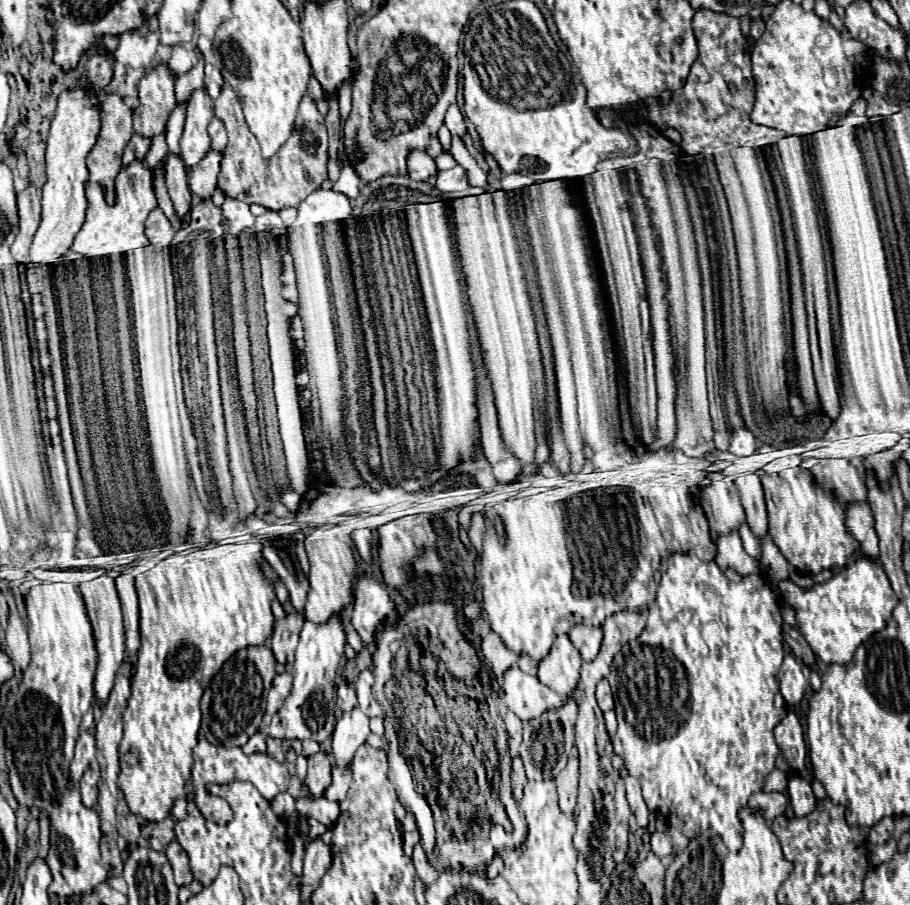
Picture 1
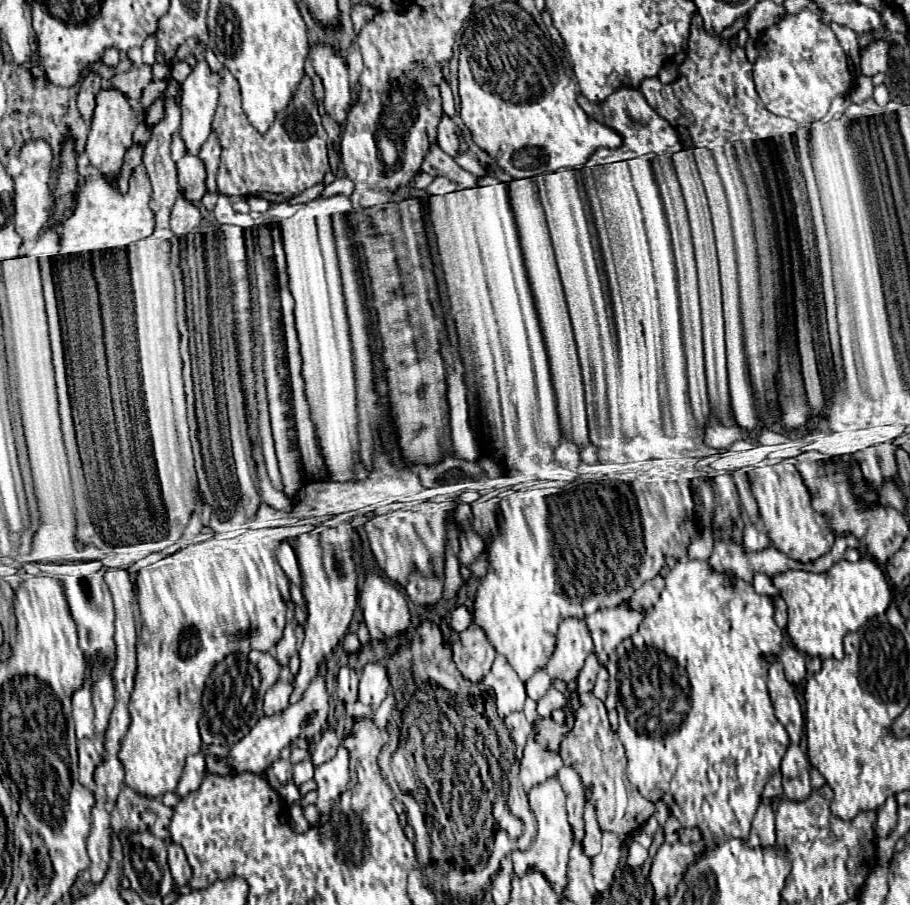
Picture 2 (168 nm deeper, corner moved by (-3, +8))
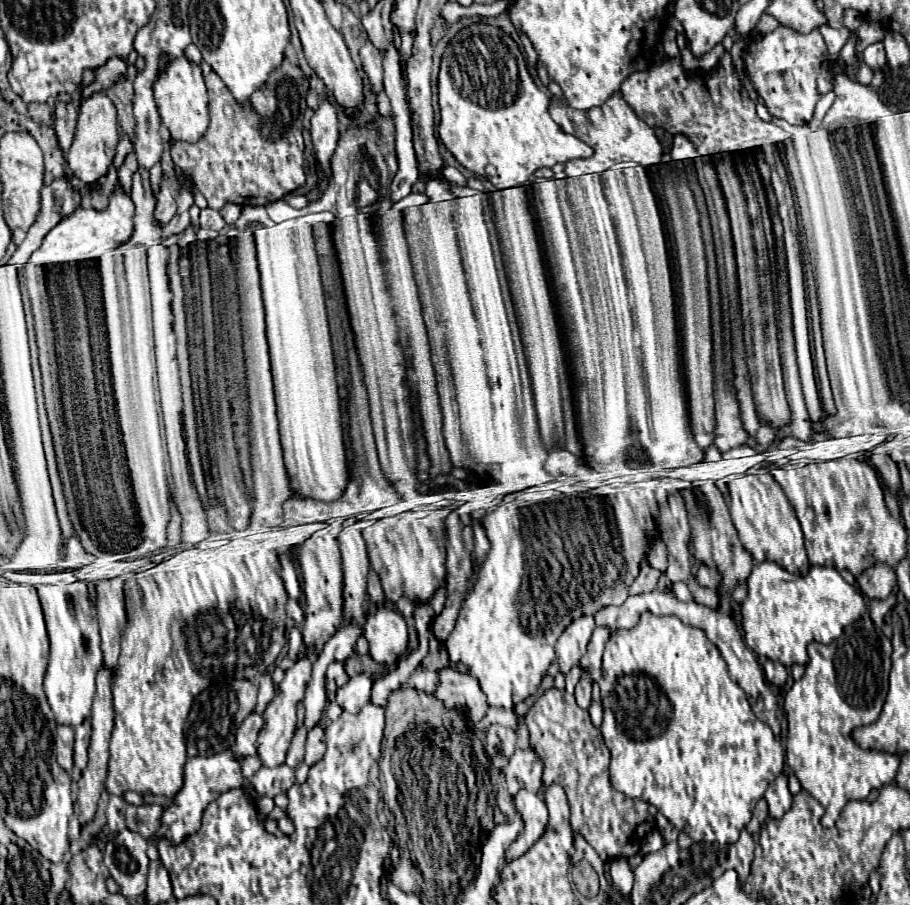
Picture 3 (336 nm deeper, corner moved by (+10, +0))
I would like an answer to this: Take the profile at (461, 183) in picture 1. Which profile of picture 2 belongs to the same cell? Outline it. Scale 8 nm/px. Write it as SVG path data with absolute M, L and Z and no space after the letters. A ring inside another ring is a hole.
M437 176L431 186L427 188L429 194L447 194L447 192L455 192L459 190L459 184L451 184L451 180L447 180L445 176Z

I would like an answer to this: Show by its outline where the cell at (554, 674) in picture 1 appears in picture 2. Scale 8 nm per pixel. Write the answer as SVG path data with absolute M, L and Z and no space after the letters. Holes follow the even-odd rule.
M567 618L559 624L557 646L545 668L551 678L559 678L569 684L583 668L583 662L591 654L591 650L593 642L587 624L577 618Z

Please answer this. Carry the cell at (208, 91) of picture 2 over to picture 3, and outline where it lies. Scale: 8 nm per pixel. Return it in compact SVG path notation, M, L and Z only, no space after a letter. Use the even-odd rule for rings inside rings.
M186 56L174 58L166 64L162 70L162 76L158 76L158 82L154 86L154 96L158 98L158 112L162 118L162 124L170 130L172 140L184 140L184 142L196 142L208 128L208 94L204 86L204 78L200 72L200 66L190 62Z

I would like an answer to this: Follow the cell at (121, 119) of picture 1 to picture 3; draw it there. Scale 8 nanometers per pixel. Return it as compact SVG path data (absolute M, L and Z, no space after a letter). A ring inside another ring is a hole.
M94 92L90 98L86 98L78 112L78 124L74 142L68 150L66 162L68 168L86 184L94 184L98 178L102 178L108 172L108 166L112 164L112 158L116 154L118 146L118 122L116 122L116 108L110 102L110 98L104 92Z

